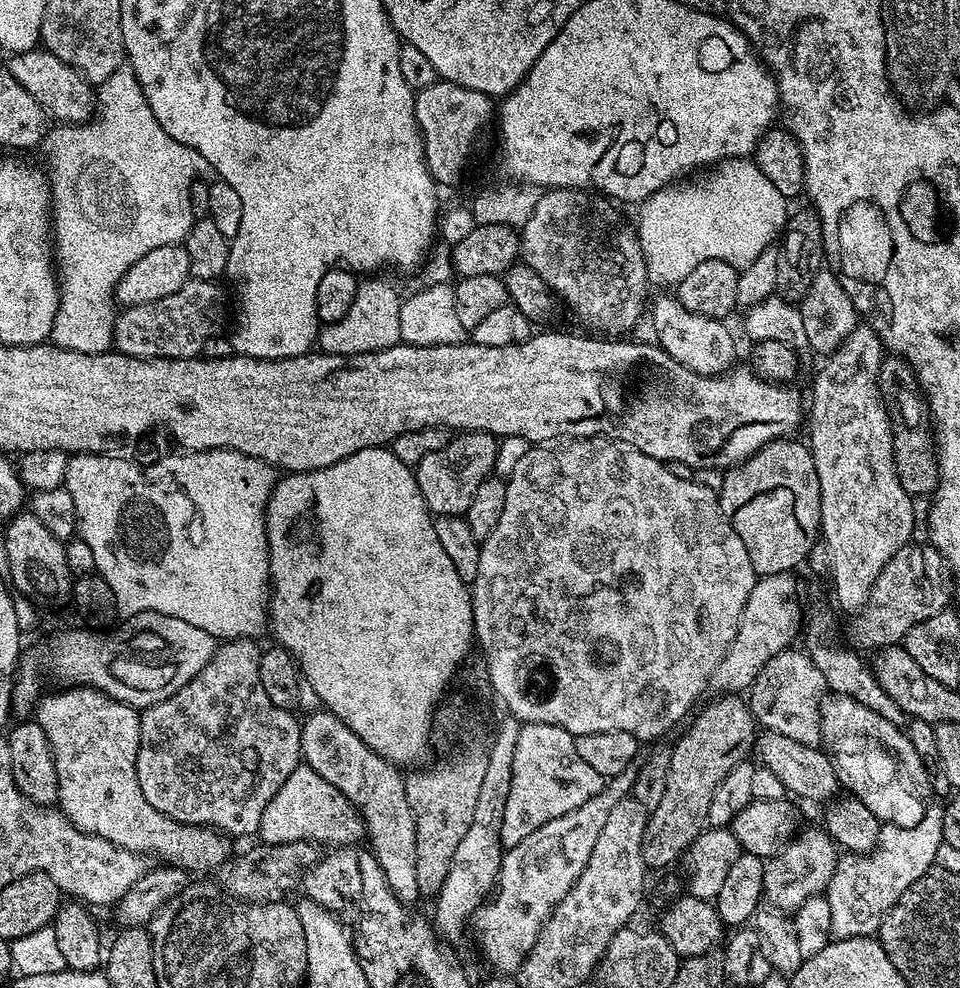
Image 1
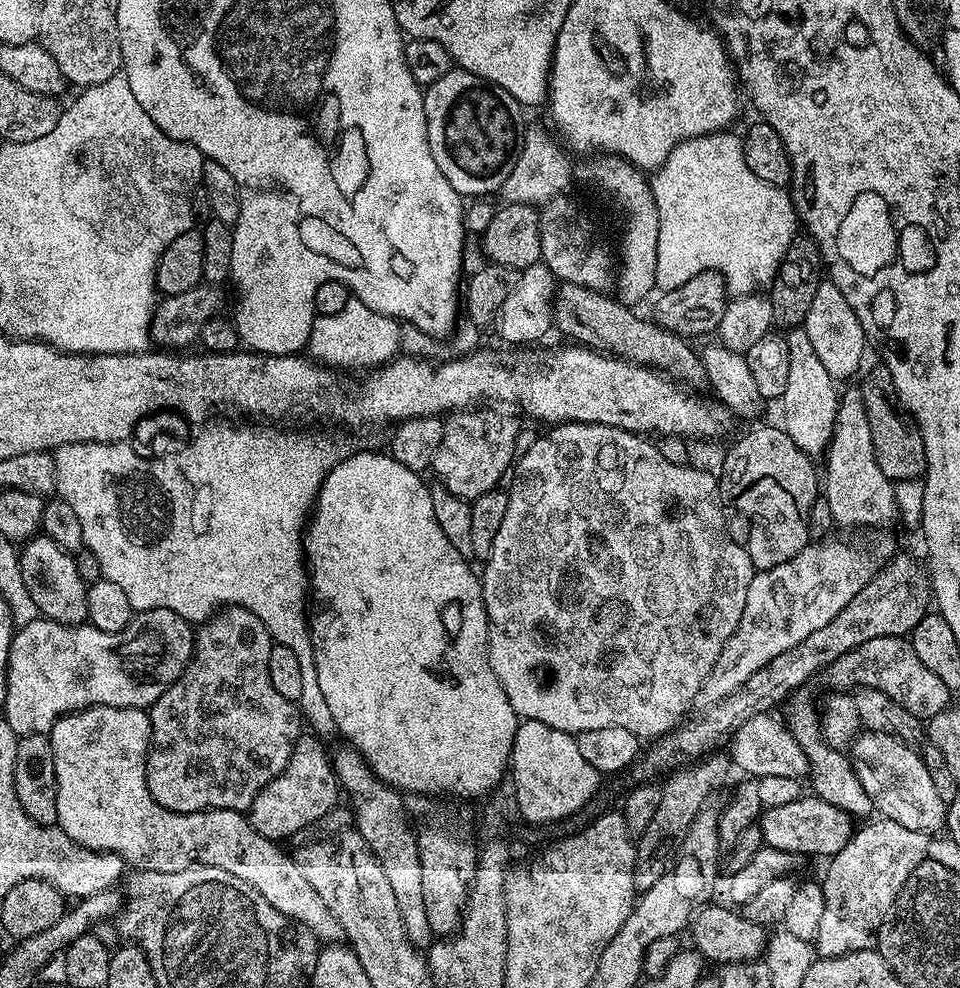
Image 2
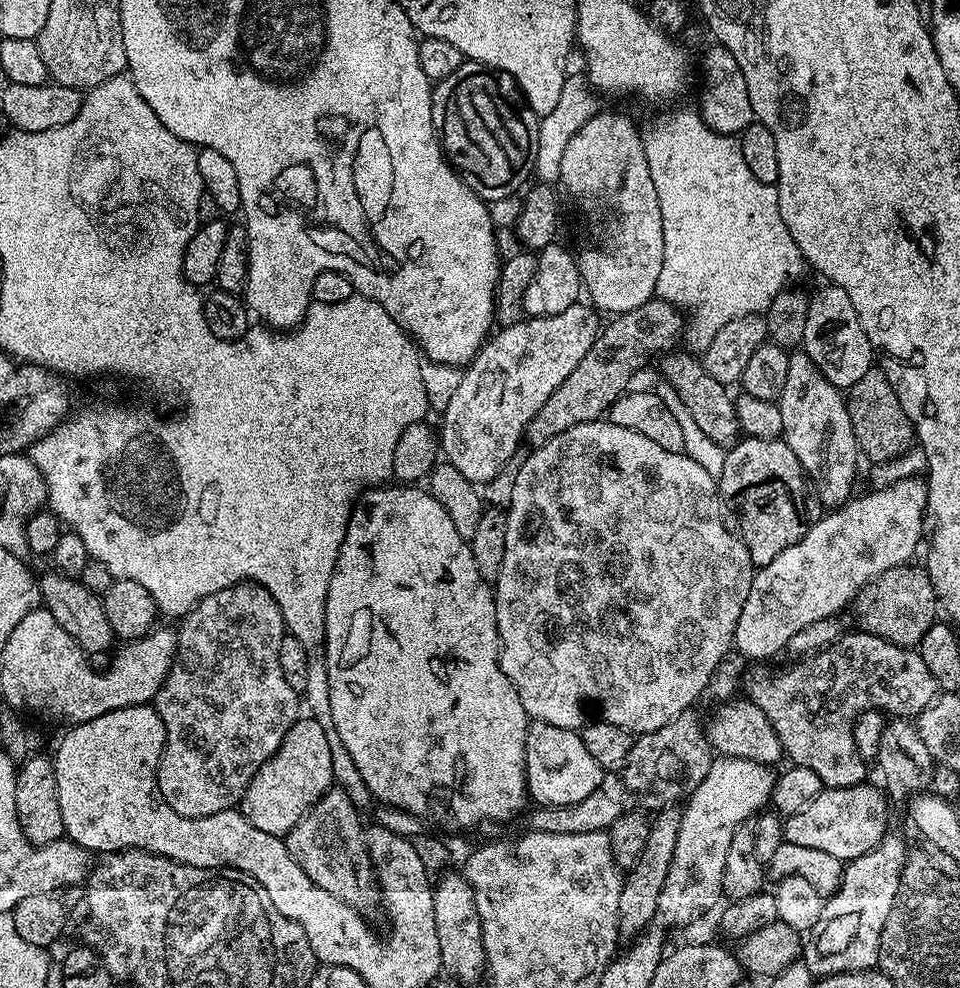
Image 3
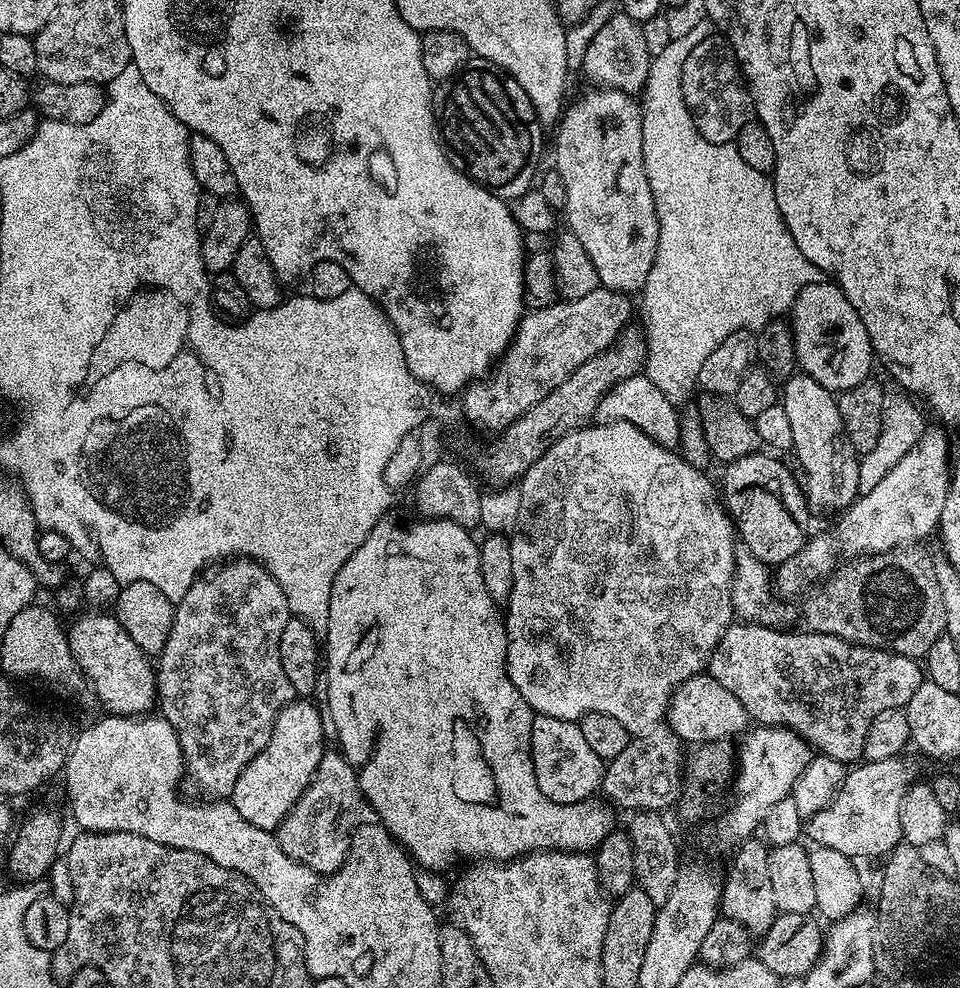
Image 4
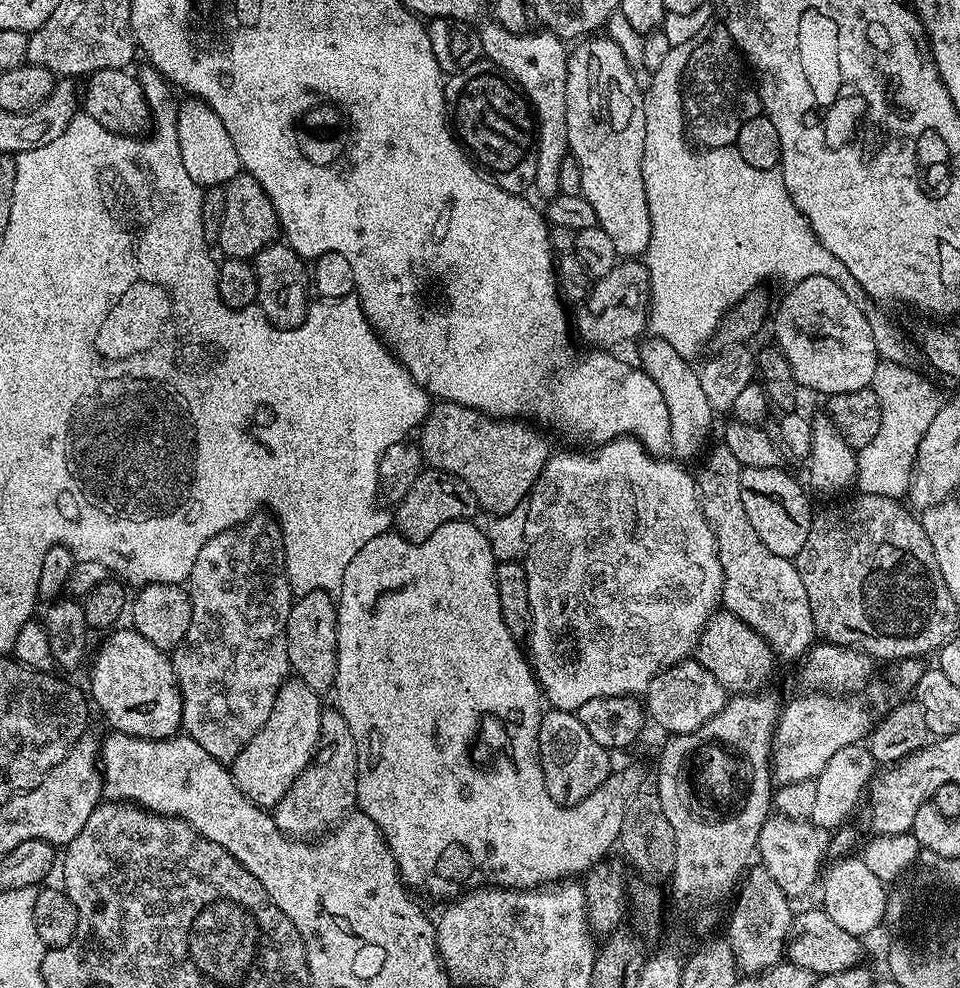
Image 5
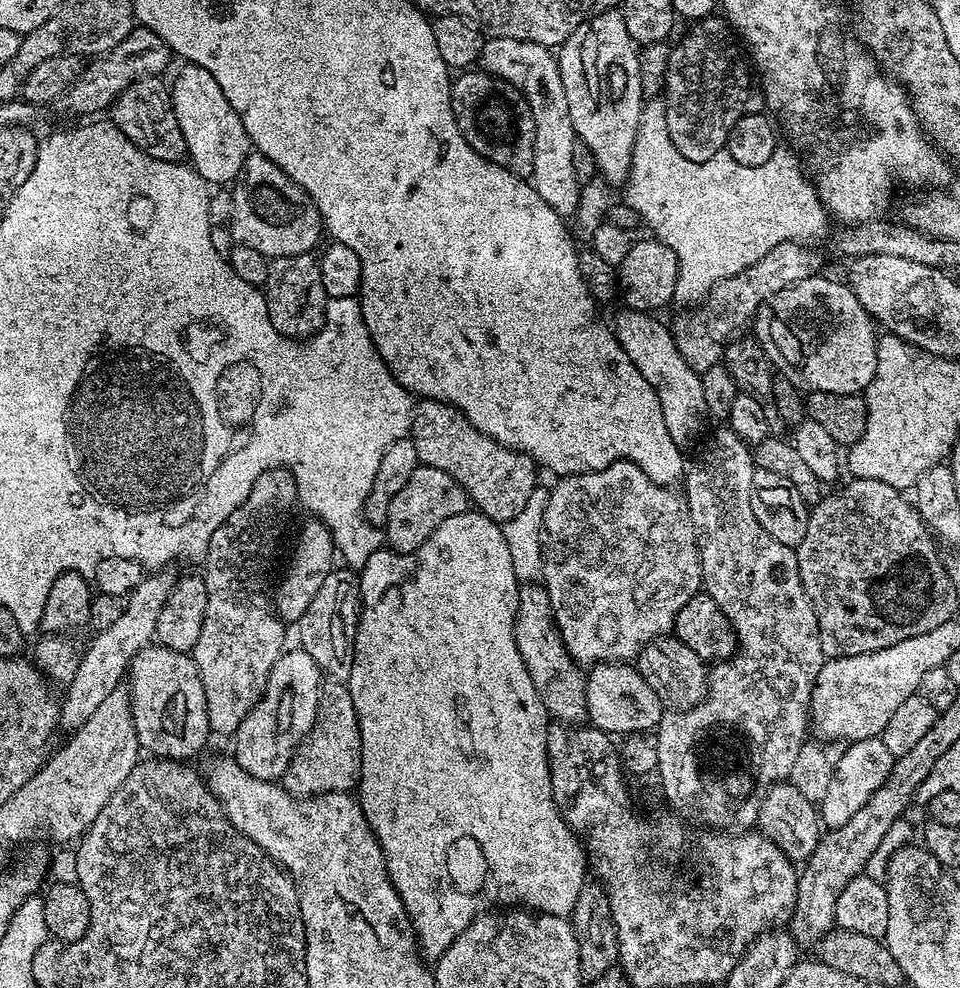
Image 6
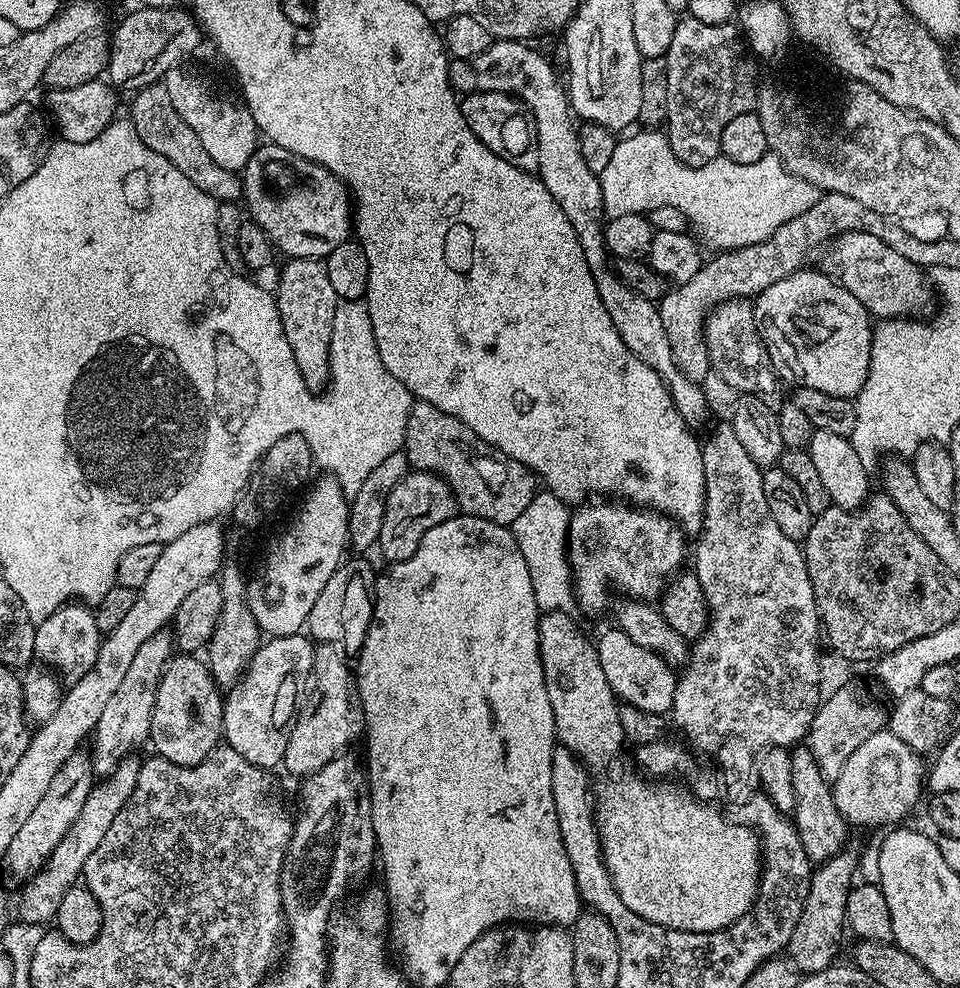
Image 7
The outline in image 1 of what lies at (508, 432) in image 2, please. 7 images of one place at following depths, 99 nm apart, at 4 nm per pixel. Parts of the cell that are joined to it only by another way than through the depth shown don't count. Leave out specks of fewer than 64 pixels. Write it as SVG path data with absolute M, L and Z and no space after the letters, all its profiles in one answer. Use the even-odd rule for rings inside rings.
M460 432L453 435L443 450L434 450L434 454L426 454L422 462L414 466L418 490L422 490L422 498L426 502L428 511L433 517L437 516L464 516L470 510L470 502L474 502L474 490L482 486L487 476L493 475L496 464L497 437L489 432Z

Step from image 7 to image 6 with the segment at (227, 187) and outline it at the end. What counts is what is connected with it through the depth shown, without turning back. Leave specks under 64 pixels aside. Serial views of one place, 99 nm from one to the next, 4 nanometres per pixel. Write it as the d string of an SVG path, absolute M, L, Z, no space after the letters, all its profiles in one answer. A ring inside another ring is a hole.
M147 76L136 80L112 104L110 119L113 124L126 134L126 138L140 147L149 156L165 160L171 164L183 161L187 157L186 142L178 126L178 118L172 113L172 93L167 83L163 84L160 76Z

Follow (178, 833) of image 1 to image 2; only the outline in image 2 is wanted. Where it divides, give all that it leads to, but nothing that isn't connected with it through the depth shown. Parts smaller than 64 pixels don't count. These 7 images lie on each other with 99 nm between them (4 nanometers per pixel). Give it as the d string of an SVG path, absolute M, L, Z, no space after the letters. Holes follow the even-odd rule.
M95 704L93 708L83 708L80 712L59 717L50 739L58 802L56 824L75 844L95 852L113 852L115 856L123 858L125 865L142 872L170 874L192 868L195 864L226 870L226 874L234 874L242 878L242 882L250 882L250 886L254 886L254 890L258 890L262 898L274 906L274 910L286 914L291 920L297 920L303 928L315 934L317 941L336 942L341 939L342 933L334 914L326 910L326 902L322 902L314 886L306 882L295 859L289 853L287 856L277 841L267 840L258 834L245 813L230 810L171 812L154 802L146 782L148 748L152 744L152 717L145 709L111 708L105 704Z

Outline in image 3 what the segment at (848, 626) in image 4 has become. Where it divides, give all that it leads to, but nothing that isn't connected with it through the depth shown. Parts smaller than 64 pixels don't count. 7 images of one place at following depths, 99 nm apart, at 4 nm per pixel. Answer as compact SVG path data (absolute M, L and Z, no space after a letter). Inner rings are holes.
M909 562L902 566L894 566L894 570L886 570L878 574L850 605L850 612L856 615L855 627L862 632L869 632L878 638L886 638L886 642L894 642L903 648L916 648L922 634L937 623L938 597L932 580L928 576L927 567L915 568Z

